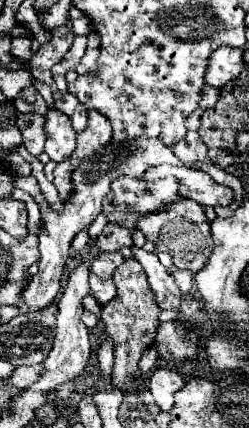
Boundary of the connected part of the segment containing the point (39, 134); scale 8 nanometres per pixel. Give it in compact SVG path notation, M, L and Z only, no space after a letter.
M18 113L18 129L22 133L22 143L34 157L38 157L44 151L44 139L46 139L44 121L46 119L36 113L34 115Z

